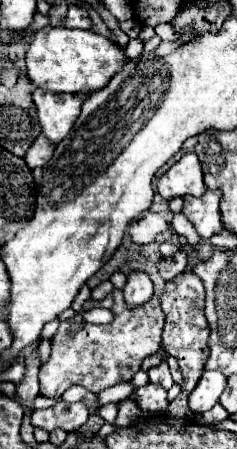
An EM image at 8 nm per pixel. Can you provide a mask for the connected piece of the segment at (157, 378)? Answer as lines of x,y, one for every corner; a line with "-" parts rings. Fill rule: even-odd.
162,362
160,366
148,370
148,376
150,376
150,382
152,382
152,384
158,384
158,386
162,386
162,388
166,388
166,390
170,390
172,384
174,384
174,380
172,380
172,376
170,376
170,370
168,370
168,364
166,364
166,362

